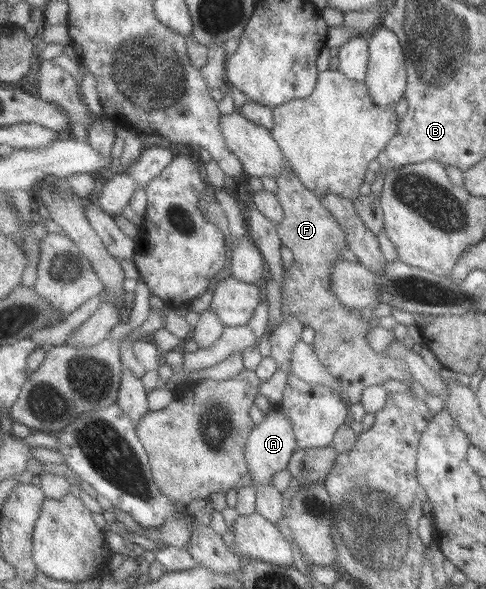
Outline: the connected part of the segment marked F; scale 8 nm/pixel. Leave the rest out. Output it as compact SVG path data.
M281 174L276 178L279 189L276 196L279 198L285 212L285 218L277 227L277 231L283 246L288 247L295 256L295 263L285 269L283 276L284 284L282 286L282 323L288 320L288 316L298 318L304 326L311 328L315 332L315 340L312 343L319 360L326 366L326 369L332 373L334 379L338 379L340 389L347 396L347 402L351 404L360 404L363 399L364 391L373 385L386 385L388 381L410 382L413 380L412 374L406 362L394 360L388 354L374 352L370 342L368 342L368 332L370 324L362 316L362 312L352 312L344 308L344 304L338 300L332 288L333 268L337 262L344 260L342 252L339 250L348 250L347 232L339 225L339 220L329 211L329 208L323 203L312 189L309 189L296 174Z

